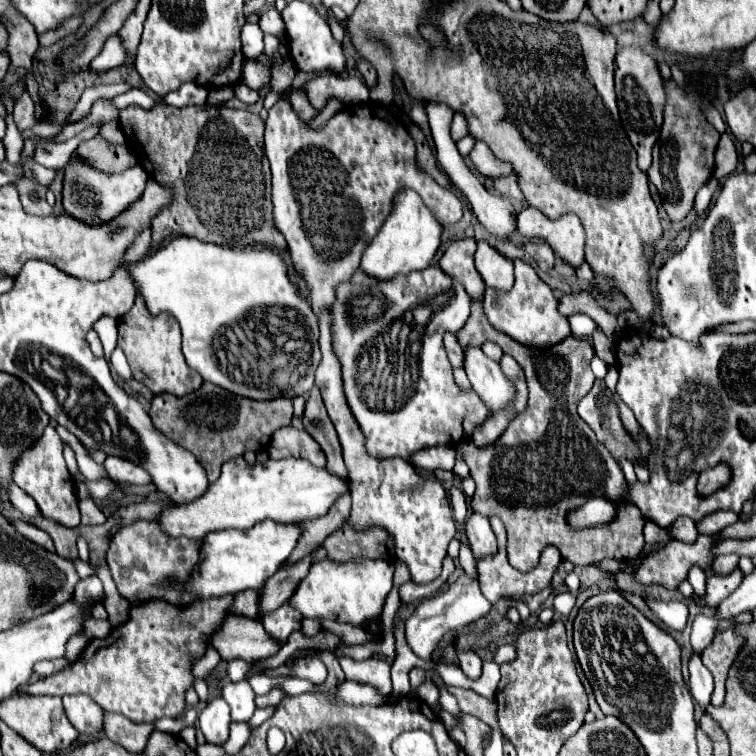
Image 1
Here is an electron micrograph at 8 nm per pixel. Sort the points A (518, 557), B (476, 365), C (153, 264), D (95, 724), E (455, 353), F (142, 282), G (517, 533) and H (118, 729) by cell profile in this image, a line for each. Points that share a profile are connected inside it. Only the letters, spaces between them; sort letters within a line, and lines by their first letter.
A G
B
C F
D
E
H

